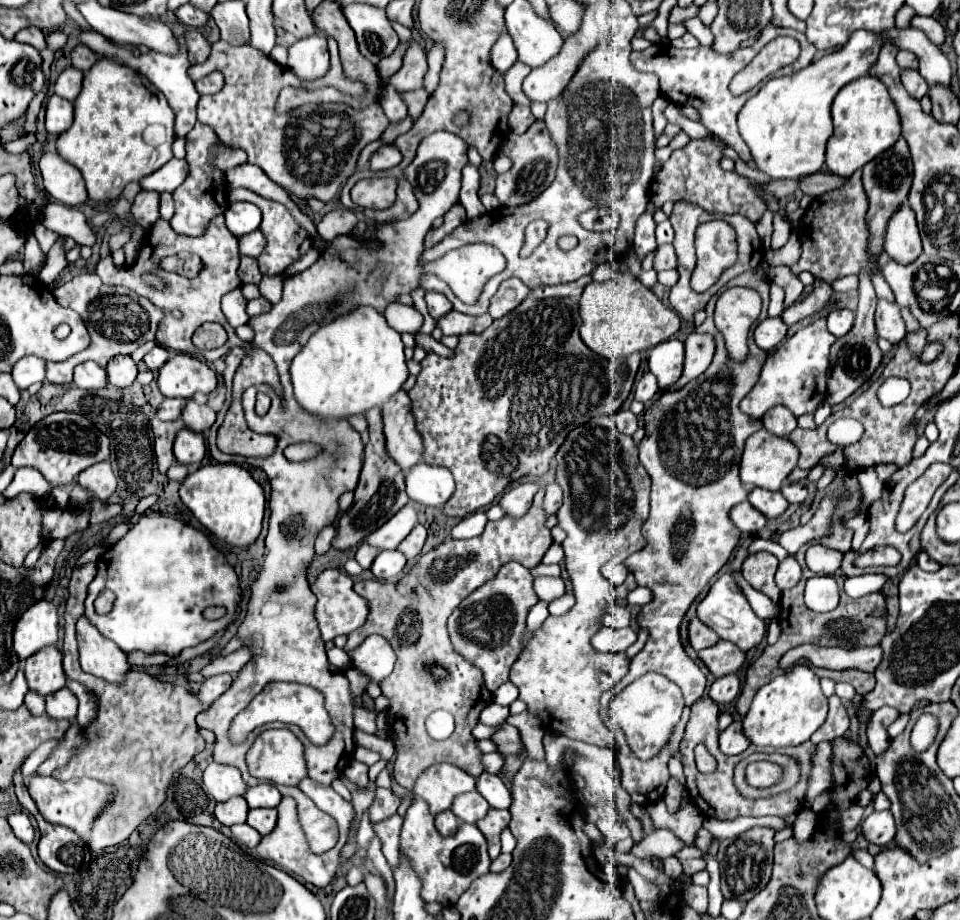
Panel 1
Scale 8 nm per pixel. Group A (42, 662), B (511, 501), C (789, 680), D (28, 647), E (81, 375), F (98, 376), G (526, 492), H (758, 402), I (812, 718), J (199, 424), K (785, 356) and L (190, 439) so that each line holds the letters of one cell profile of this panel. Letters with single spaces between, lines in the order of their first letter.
A
B G
C I
D
E F
H K
J
L

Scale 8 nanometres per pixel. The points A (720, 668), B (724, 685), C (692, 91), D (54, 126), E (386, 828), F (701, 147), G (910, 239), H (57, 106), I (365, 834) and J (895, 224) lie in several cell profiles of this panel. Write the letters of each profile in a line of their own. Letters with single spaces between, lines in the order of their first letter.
A
B
C
D H
E
F
G J
I

